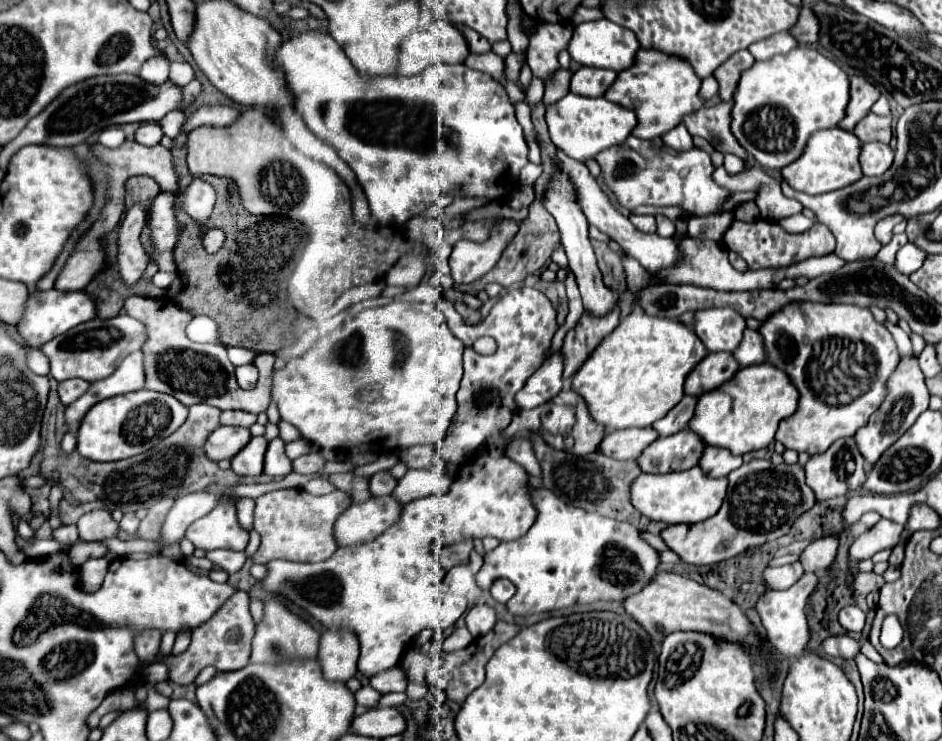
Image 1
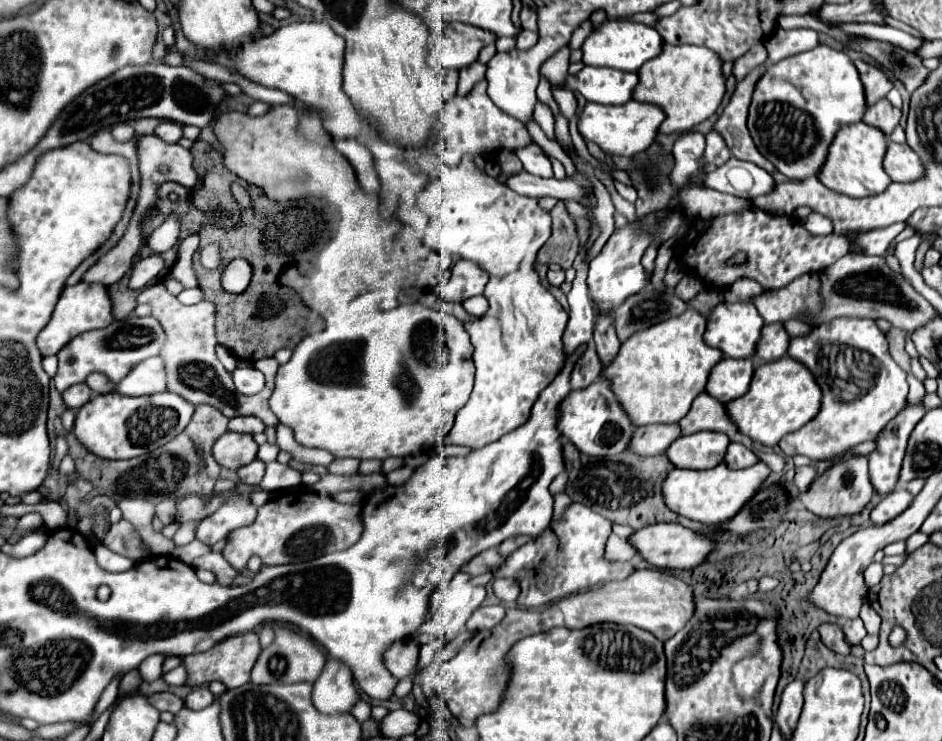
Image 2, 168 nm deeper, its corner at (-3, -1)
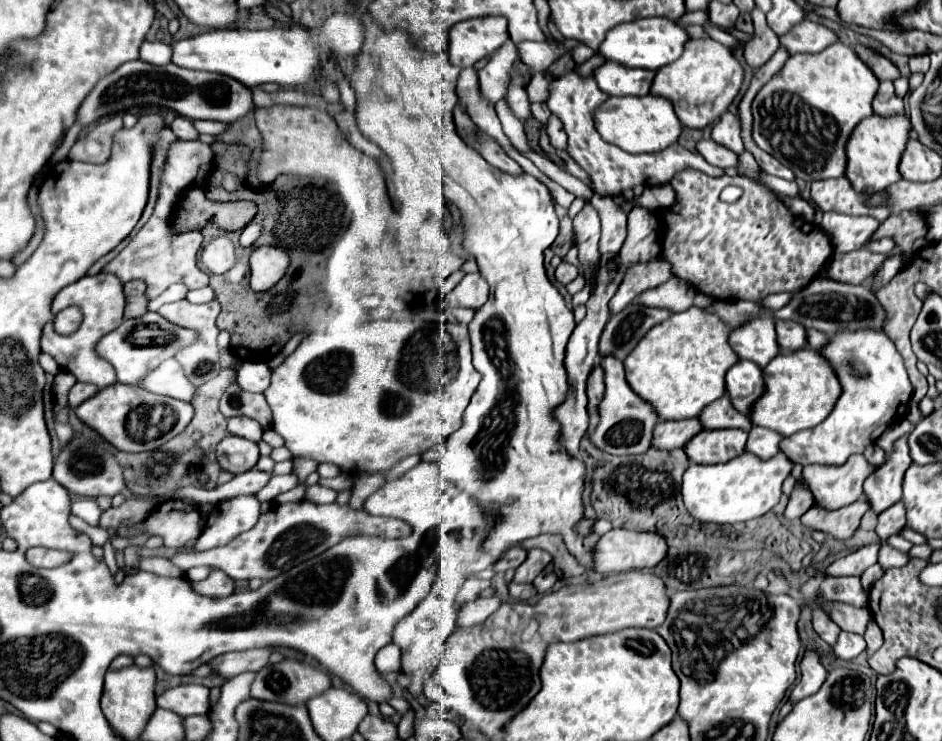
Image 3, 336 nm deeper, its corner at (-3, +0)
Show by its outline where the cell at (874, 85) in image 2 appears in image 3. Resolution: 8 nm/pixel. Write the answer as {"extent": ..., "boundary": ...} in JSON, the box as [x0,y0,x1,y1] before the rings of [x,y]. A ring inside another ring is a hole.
{"extent":[855,46,901,82],"boundary":[[[855,46],[855,52],[859,54],[859,58],[863,60],[863,62],[867,62],[867,66],[875,72],[875,76],[883,82],[883,80],[895,80],[895,78],[899,78],[901,74],[899,74],[899,68],[889,60],[889,58],[885,58],[885,56],[881,56],[881,54],[877,54],[875,50],[871,50],[871,48],[865,48],[865,46]]]}

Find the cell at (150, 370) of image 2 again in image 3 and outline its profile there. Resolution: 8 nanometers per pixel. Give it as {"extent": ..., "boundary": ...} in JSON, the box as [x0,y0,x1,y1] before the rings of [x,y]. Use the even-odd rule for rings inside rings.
{"extent":[139,360,197,402],"boundary":[[[167,360],[161,366],[157,366],[139,386],[143,386],[145,390],[151,390],[155,394],[163,394],[163,396],[173,396],[177,400],[187,400],[191,402],[197,388],[191,386],[191,382],[187,380],[181,364],[177,360]]]}

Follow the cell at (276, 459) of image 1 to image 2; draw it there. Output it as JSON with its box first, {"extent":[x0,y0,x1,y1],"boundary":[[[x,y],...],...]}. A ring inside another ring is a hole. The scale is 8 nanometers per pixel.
{"extent":[261,461,301,491],"boundary":[[[271,461],[267,463],[267,471],[265,477],[261,481],[261,489],[263,491],[279,491],[279,489],[289,489],[289,487],[297,487],[301,485],[301,473],[295,471],[289,465],[283,465],[279,461]]]}

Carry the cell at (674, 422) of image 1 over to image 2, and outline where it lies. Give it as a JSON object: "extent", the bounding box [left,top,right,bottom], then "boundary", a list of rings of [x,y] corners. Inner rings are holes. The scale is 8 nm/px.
{"extent":[679,393,751,447],"boundary":[[[701,393],[693,401],[689,413],[679,421],[679,427],[681,427],[681,435],[691,435],[697,431],[721,431],[721,433],[727,433],[731,437],[731,441],[739,441],[739,443],[751,447],[751,441],[747,437],[739,435],[735,431],[733,423],[727,419],[725,405],[719,403],[717,399],[709,397],[707,393]]]}

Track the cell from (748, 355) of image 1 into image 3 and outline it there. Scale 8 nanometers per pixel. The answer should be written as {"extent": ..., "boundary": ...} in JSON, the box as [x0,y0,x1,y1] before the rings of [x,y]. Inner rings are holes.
{"extent":[775,320,807,352],"boundary":[[[777,320],[775,328],[777,328],[777,342],[783,352],[801,350],[807,344],[807,330],[803,324],[793,320]]]}

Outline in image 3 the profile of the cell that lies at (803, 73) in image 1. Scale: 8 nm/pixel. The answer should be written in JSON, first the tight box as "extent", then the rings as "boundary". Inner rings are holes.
{"extent":[753,42,879,182],"boundary":[[[835,42],[817,54],[793,54],[783,70],[775,74],[753,100],[753,142],[777,158],[783,166],[793,170],[797,180],[815,182],[825,178],[841,178],[847,168],[845,146],[853,128],[867,116],[873,114],[871,102],[877,94],[879,80],[871,68],[853,52],[853,48]]]}

